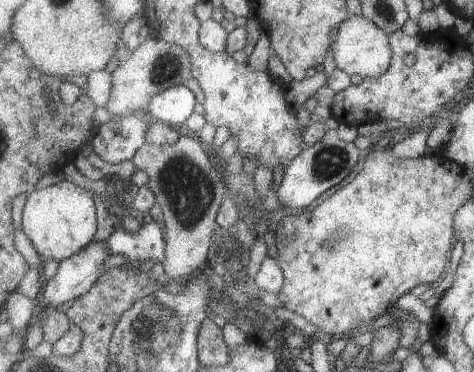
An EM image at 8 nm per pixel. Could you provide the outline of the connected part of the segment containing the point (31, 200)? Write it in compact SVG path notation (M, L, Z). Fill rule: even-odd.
M67 180L33 190L27 195L21 222L24 234L31 240L41 259L60 263L95 241L97 210L93 193Z

